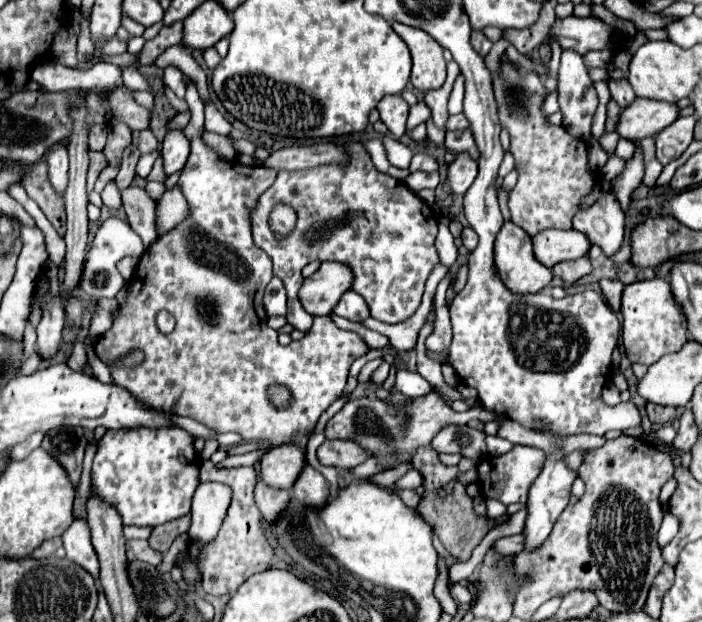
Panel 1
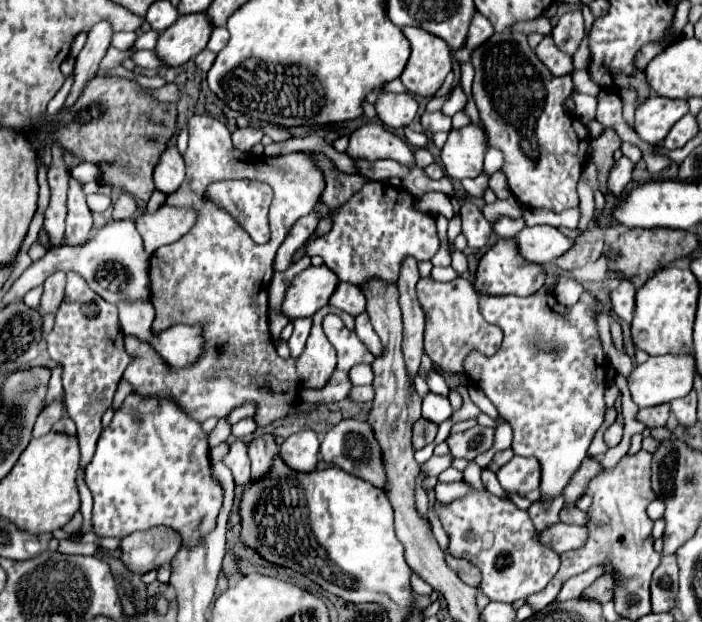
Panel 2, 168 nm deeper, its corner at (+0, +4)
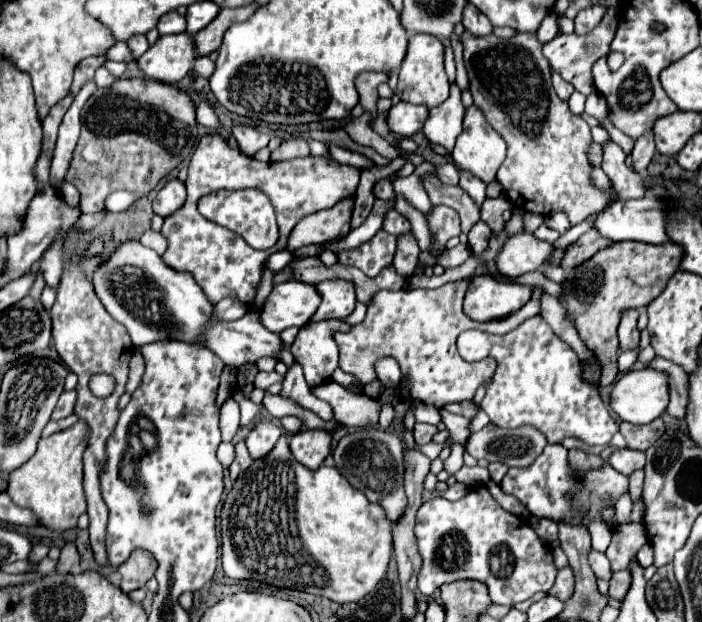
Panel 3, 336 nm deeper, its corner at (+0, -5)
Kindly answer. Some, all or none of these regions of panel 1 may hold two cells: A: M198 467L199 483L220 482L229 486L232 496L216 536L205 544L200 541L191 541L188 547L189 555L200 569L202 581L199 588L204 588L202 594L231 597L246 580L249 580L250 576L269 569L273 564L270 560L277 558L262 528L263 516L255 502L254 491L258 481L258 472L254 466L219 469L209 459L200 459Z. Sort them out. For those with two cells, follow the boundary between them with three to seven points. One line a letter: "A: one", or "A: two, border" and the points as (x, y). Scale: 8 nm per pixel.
A: one

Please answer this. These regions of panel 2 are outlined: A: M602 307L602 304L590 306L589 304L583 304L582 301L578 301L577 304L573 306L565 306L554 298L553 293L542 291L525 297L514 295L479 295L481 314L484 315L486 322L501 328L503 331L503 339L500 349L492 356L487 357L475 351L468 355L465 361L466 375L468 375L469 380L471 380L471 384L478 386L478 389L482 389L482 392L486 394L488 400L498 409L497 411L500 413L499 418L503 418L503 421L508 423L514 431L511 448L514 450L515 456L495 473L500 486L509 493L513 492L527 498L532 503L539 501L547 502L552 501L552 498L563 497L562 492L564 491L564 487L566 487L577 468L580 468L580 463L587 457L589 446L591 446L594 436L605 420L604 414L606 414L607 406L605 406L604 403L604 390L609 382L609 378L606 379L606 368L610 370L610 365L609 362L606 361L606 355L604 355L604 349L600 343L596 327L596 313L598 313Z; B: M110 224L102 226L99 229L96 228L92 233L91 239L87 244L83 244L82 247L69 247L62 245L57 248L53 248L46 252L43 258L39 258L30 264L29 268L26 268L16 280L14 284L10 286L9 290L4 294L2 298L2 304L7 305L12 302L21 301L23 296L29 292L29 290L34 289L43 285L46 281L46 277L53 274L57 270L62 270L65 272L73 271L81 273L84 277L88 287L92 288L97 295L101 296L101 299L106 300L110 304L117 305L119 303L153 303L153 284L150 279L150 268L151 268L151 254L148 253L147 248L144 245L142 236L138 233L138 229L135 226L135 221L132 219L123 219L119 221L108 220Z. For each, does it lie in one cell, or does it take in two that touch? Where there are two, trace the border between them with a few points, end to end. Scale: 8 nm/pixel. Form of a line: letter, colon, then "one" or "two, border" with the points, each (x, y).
A: two, border (515, 455), (533, 456), (539, 461), (541, 500)
B: one

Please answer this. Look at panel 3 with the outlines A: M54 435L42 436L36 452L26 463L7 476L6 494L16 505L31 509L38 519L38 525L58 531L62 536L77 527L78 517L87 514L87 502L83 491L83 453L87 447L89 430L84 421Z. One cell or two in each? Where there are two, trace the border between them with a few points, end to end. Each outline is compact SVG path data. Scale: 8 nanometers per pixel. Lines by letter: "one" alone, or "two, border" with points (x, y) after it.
A: one

